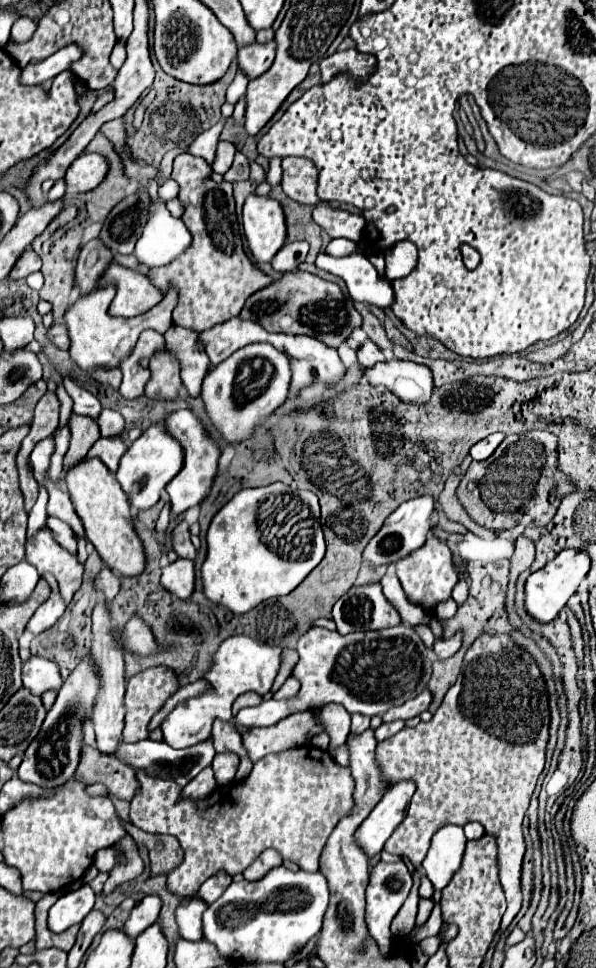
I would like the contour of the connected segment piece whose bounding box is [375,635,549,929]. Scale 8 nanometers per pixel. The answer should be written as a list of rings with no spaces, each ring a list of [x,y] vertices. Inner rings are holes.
[[[481,635],[465,653],[457,683],[433,719],[377,743],[375,761],[387,789],[405,779],[417,785],[409,815],[387,841],[387,853],[411,861],[423,873],[421,863],[437,829],[479,821],[497,841],[499,881],[507,897],[501,929],[507,929],[521,909],[519,877],[525,853],[521,823],[545,765],[547,737],[549,705],[539,667],[509,635]]]

